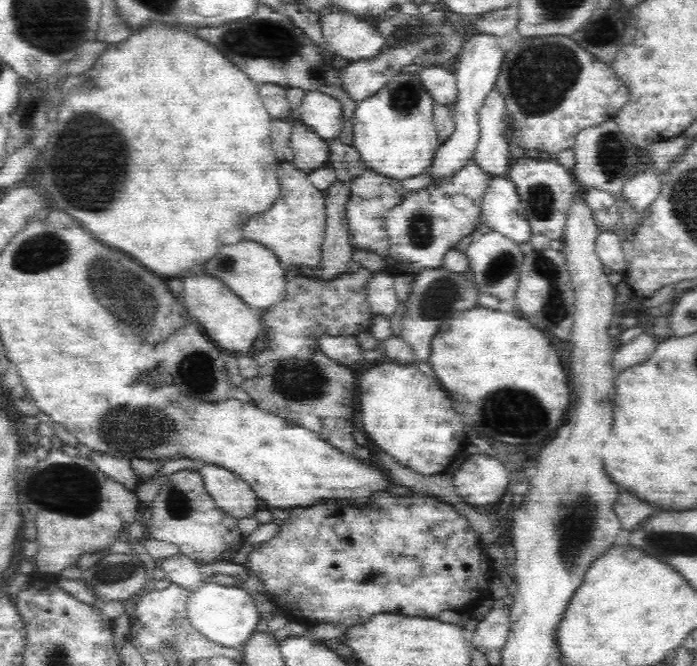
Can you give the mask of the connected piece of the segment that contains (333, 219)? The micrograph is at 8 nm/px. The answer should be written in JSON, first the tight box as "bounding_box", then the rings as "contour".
{"bounding_box":[314,178,353,279],"contour":[[[336,178],[326,189],[325,236],[321,245],[320,261],[315,265],[314,275],[332,279],[348,272],[348,263],[353,256],[349,247],[347,202],[351,197],[352,179]]]}

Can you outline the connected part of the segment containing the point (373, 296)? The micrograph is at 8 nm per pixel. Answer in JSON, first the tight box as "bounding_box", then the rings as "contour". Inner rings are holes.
{"bounding_box":[367,269,397,316],"contour":[[[387,269],[381,273],[374,273],[368,281],[367,295],[373,312],[385,316],[393,314],[397,308],[393,272]]]}

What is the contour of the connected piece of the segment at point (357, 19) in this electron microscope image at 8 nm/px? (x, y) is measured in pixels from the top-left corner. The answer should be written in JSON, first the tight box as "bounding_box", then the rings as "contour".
{"bounding_box":[320,12,387,62],"contour":[[[328,12],[320,17],[326,44],[352,62],[378,54],[380,48],[387,45],[377,27],[362,18],[357,14],[352,16],[350,12]]]}

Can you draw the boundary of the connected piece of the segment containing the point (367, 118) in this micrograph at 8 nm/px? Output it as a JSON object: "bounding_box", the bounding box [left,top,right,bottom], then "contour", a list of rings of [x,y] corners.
{"bounding_box":[349,72,441,183],"contour":[[[404,72],[386,88],[358,100],[349,118],[352,127],[350,143],[356,149],[363,169],[390,179],[390,182],[400,183],[424,174],[441,142],[432,116],[433,98],[420,87],[415,74]]]}

